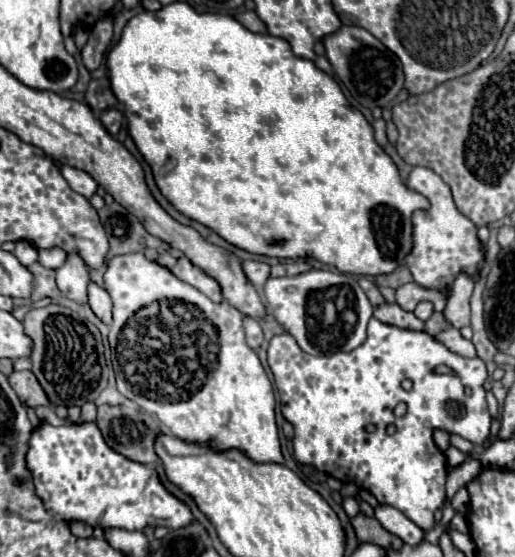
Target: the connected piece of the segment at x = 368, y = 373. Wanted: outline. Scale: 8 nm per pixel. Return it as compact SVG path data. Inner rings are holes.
M371 317L367 325L367 339L361 343L361 347L317 357L301 351L291 335L275 335L269 341L267 363L273 371L281 397L283 417L295 427L293 455L297 455L297 461L303 465L313 465L317 471L333 475L339 481L353 481L357 487L371 491L379 503L399 509L425 531L433 527L433 515L439 507L443 507L447 479L447 459L445 453L435 445L433 431L441 429L451 435L461 435L473 445L483 445L489 437L491 417L483 389L483 383L487 381L485 363L479 357L467 359L449 351L425 331L401 329ZM437 365L447 365L457 375L451 377L435 373ZM405 377L413 381L409 391L401 387ZM401 401L407 403L407 413L403 417L395 417L393 409ZM367 425L375 425L375 431L367 431ZM387 425L395 425L393 435L387 433Z

